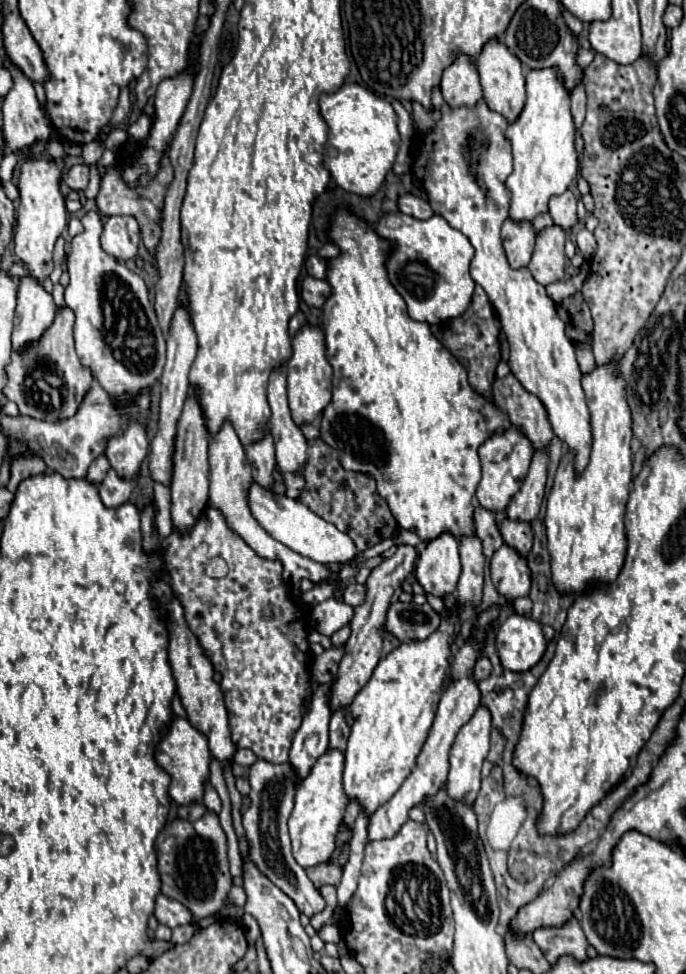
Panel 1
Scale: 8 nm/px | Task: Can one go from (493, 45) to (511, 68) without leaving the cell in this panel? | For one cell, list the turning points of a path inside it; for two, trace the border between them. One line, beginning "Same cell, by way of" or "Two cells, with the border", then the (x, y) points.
Same cell, by way of (504, 57)

